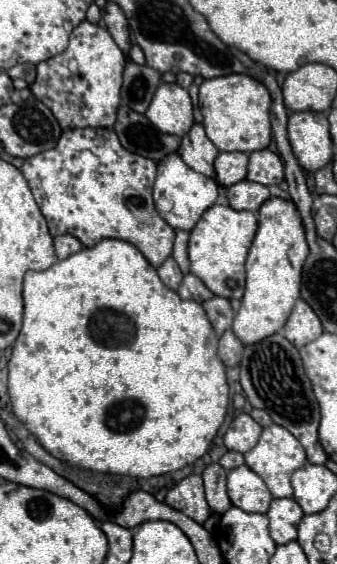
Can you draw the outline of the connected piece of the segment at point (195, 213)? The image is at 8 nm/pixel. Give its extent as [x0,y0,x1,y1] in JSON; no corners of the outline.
[154,153,218,231]

